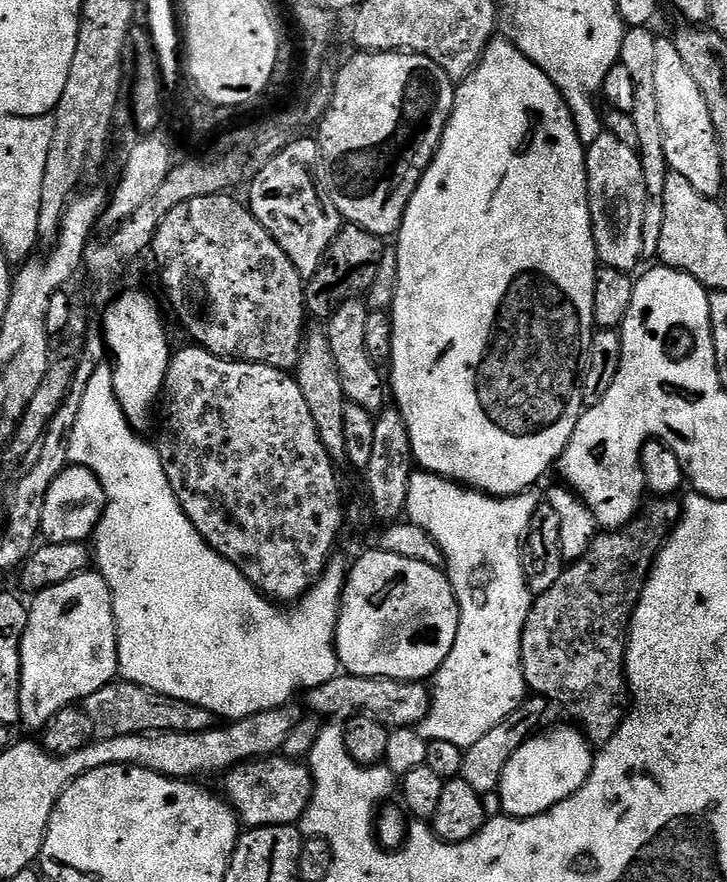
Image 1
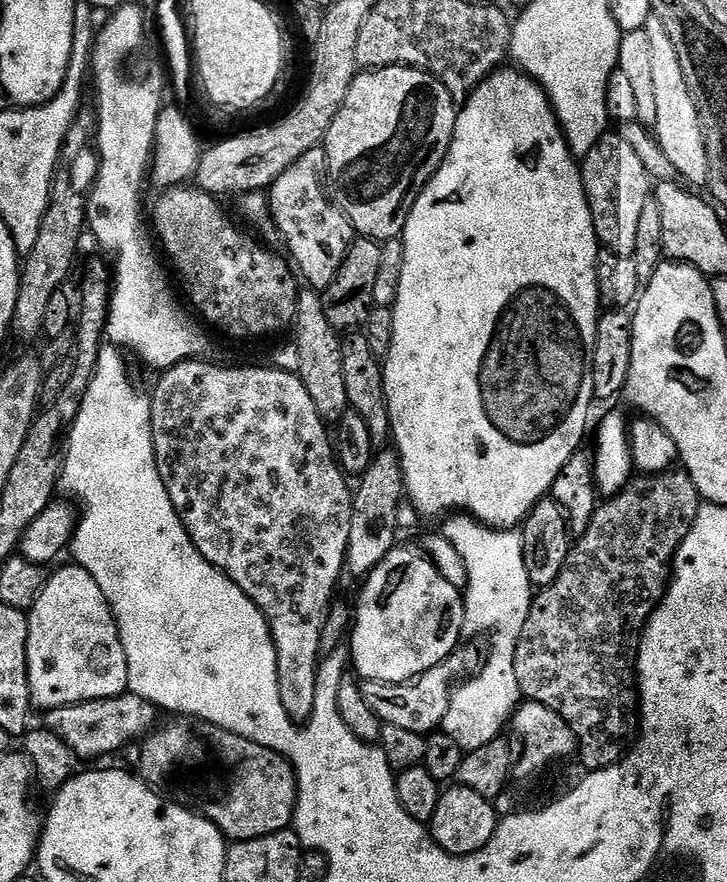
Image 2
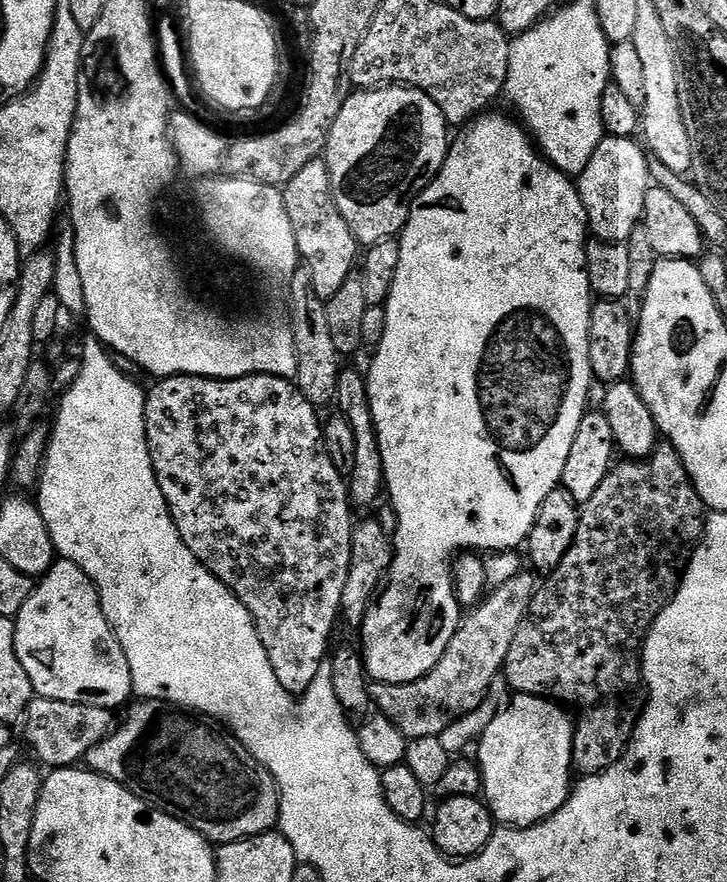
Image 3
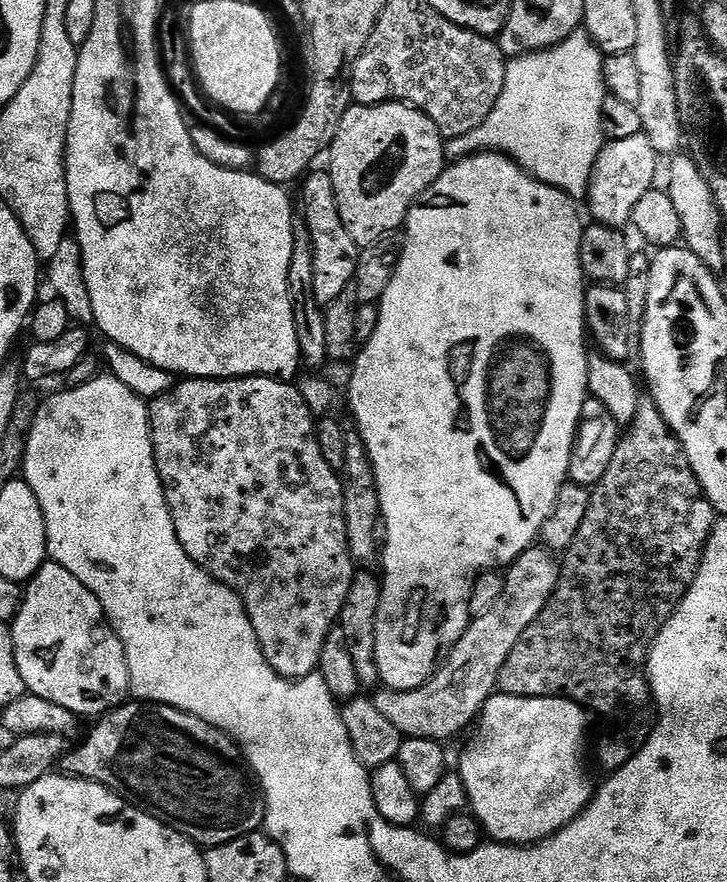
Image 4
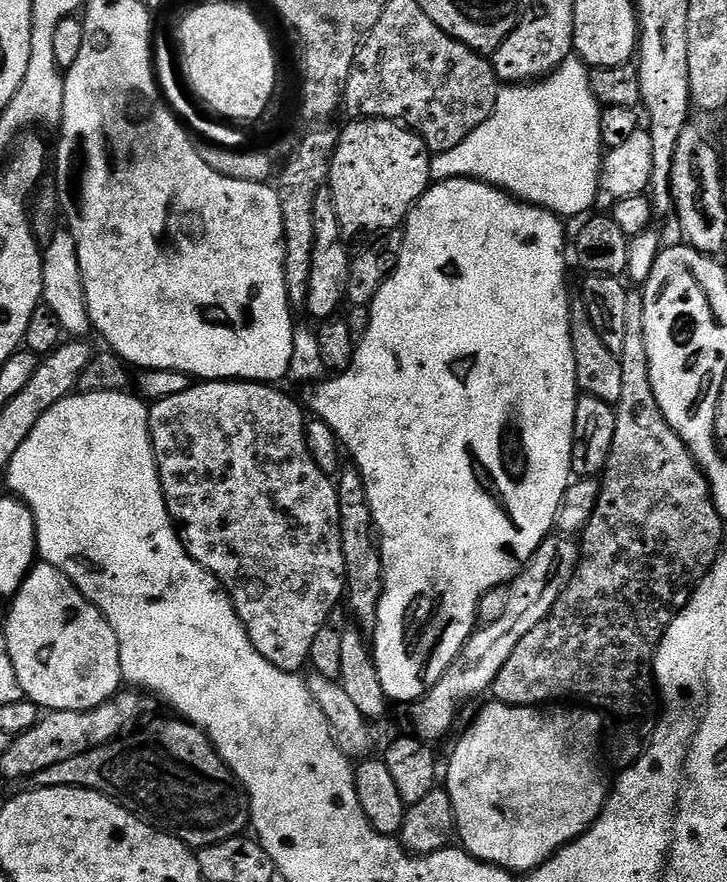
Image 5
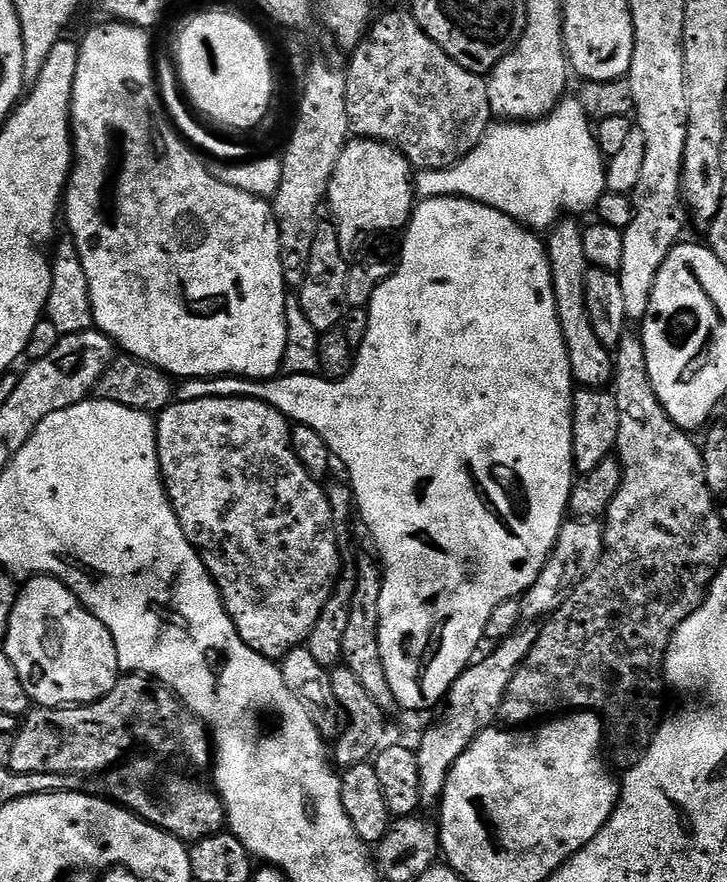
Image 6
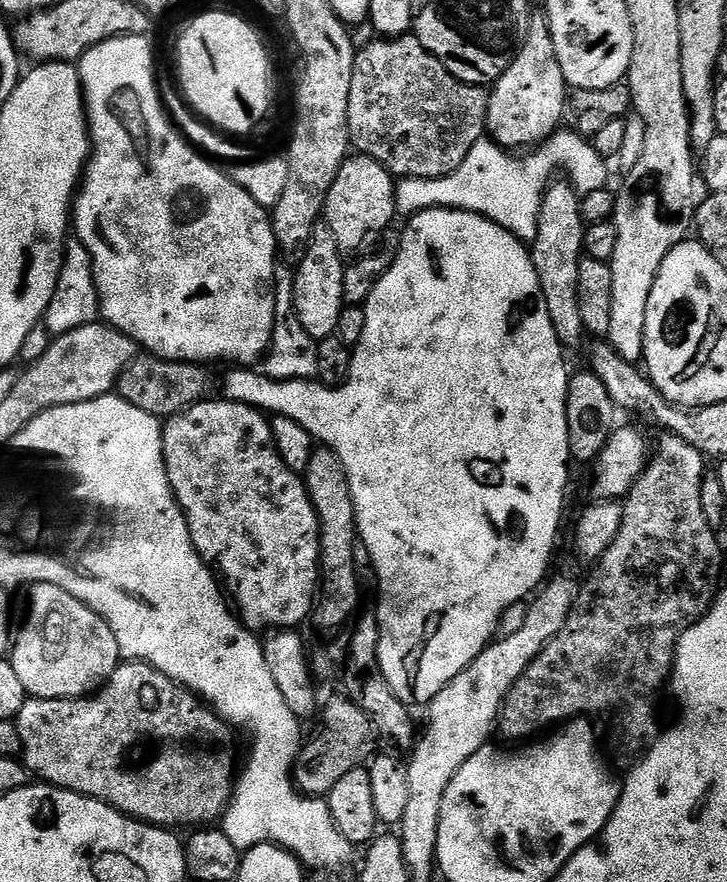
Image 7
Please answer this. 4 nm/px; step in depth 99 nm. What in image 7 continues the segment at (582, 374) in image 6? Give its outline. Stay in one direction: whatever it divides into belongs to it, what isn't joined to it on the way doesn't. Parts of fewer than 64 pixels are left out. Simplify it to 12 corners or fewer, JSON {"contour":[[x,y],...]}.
{"contour":[[544,191],[530,244],[540,295],[561,344],[586,340],[578,310],[585,255],[581,193]]}

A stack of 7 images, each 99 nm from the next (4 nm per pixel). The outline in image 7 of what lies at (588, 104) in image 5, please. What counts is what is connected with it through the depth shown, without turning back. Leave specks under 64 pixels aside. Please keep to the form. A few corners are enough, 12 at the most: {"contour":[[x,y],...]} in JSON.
{"contour":[[575,130],[527,154],[474,142],[448,176],[404,178],[397,213],[461,208],[525,242],[561,168],[608,188],[605,157]]}

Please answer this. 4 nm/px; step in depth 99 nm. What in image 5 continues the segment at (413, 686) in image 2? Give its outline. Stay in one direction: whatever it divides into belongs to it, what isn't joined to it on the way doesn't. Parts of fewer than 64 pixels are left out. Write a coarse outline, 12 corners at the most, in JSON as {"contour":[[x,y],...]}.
{"contour":[[552,534],[512,581],[498,622],[477,627],[421,700],[411,731],[447,734],[491,689],[514,646],[550,614],[578,561]]}

